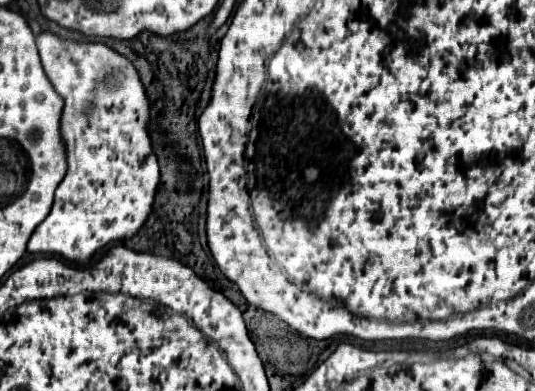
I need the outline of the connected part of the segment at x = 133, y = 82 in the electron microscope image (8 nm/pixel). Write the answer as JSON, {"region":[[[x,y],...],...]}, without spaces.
{"region":[[[52,31],[36,37],[42,67],[54,91],[64,99],[60,137],[66,151],[68,171],[56,189],[50,215],[34,229],[28,241],[30,253],[54,253],[72,263],[90,263],[90,259],[112,241],[132,239],[152,213],[154,197],[160,185],[160,167],[150,137],[150,101],[146,85],[130,59],[106,43],[80,43],[62,39]]]}

